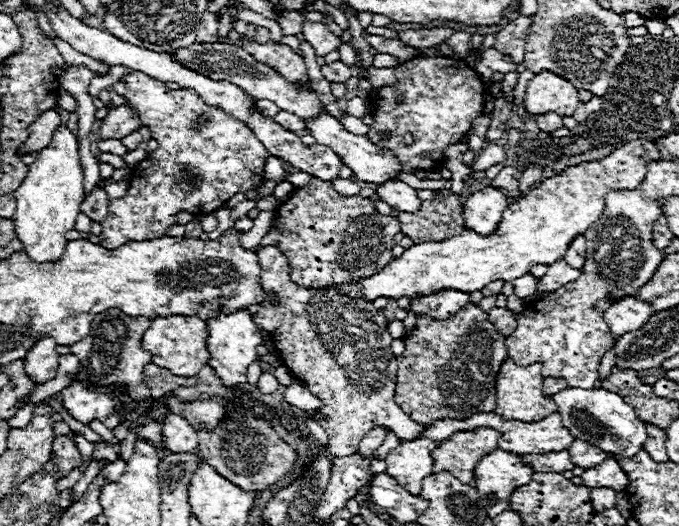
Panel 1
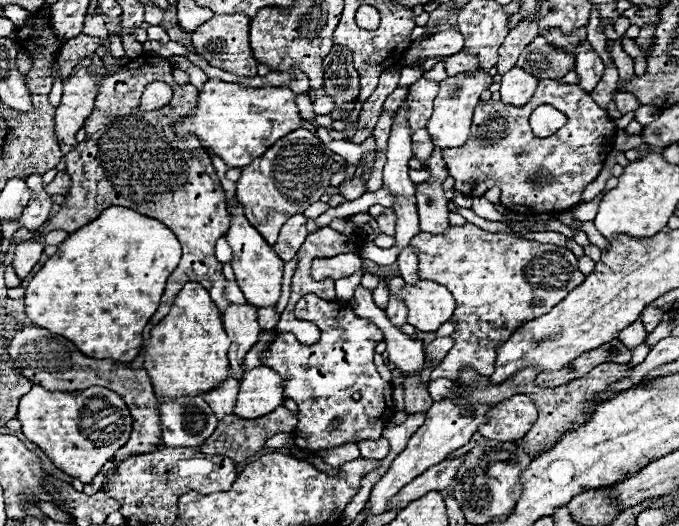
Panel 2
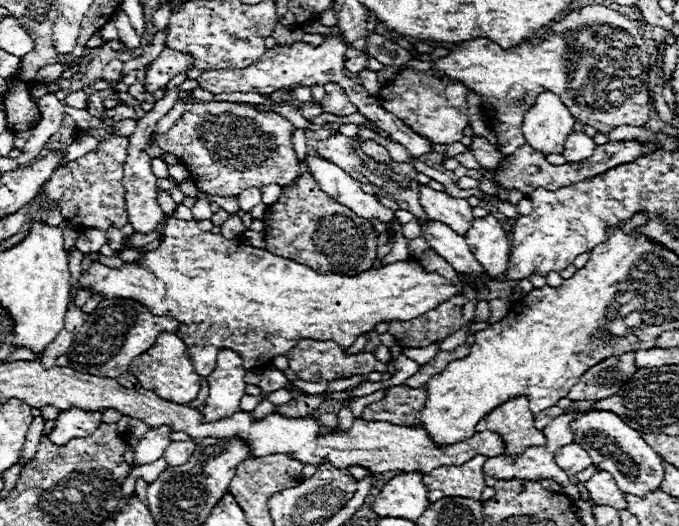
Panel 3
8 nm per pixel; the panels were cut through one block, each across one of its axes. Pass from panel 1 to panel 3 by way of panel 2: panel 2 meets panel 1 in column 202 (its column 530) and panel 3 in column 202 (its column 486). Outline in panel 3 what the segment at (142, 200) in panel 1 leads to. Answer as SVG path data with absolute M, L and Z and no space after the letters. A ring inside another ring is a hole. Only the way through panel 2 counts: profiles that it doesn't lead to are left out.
M188 102L182 118L172 126L170 132L156 136L156 144L172 152L182 160L196 186L212 196L238 196L242 190L254 186L262 188L268 184L290 186L298 178L298 158L292 148L292 124L274 114L274 112L258 112L246 104L234 102Z

